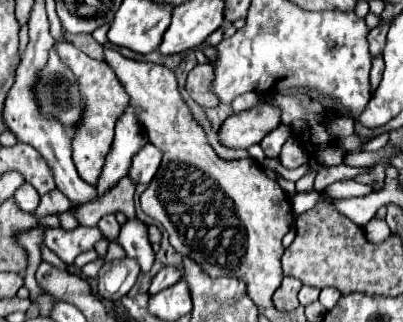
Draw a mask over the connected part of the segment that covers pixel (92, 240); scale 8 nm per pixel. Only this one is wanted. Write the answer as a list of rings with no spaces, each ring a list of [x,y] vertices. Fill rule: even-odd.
[[[78,226],[76,230],[64,230],[64,228],[48,228],[44,244],[66,264],[74,264],[74,258],[88,250],[94,248],[94,244],[102,238],[98,228],[84,228]]]

